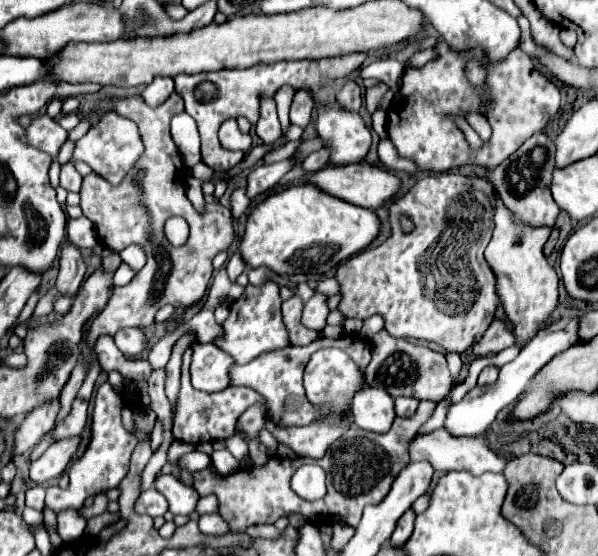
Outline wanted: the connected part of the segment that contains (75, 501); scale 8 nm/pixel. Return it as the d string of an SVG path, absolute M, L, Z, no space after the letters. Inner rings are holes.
M103 382L97 388L95 394L95 406L93 406L93 418L91 418L91 440L87 450L83 452L81 458L77 458L67 474L69 474L69 486L65 490L61 490L59 486L49 486L47 488L47 498L45 504L59 512L61 508L81 508L85 498L89 496L97 496L103 490L111 490L115 488L129 472L129 458L133 448L137 446L137 438L133 438L133 434L129 434L123 424L121 424L121 410L123 406L129 404L127 396L121 396L109 382Z

